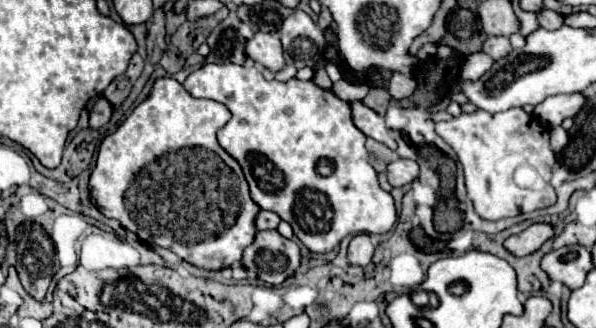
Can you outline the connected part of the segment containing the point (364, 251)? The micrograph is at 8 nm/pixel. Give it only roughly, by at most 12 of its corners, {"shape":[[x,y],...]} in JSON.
{"shape":[[356,234],[348,244],[348,262],[366,266],[374,246],[368,234]]}

